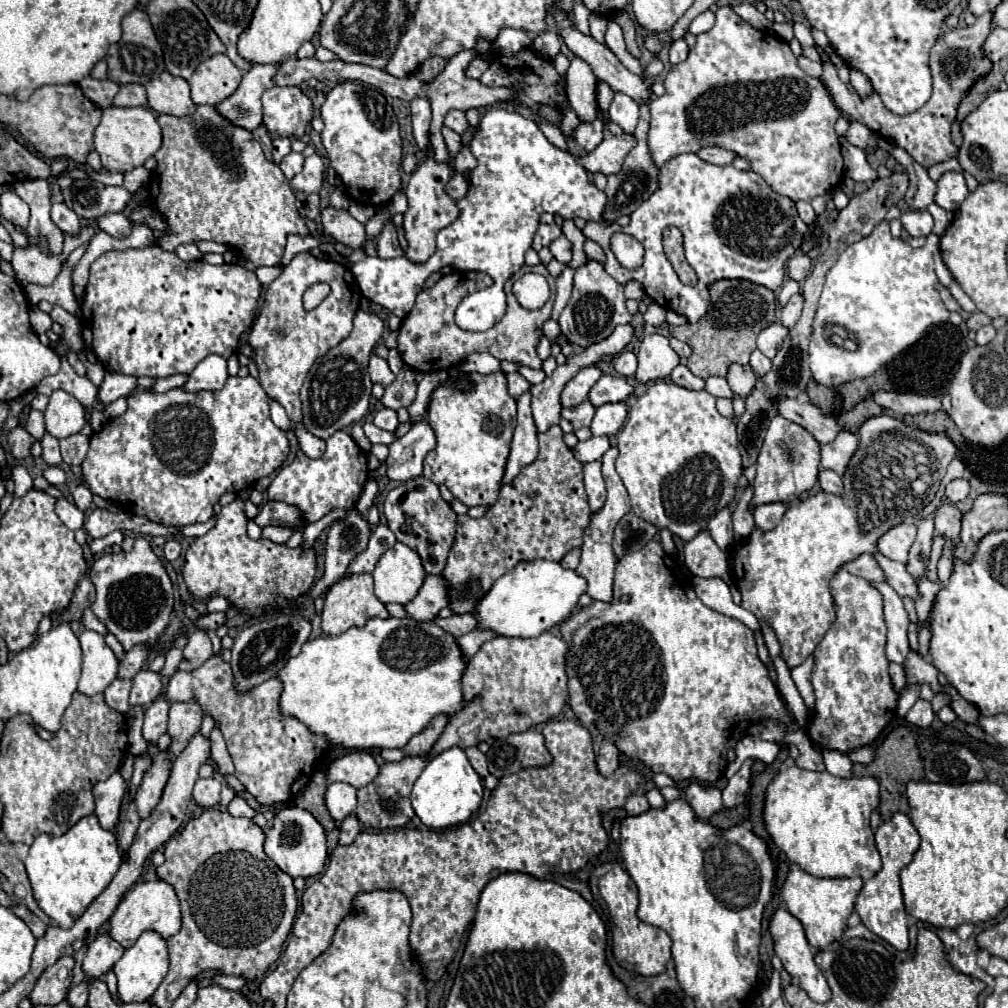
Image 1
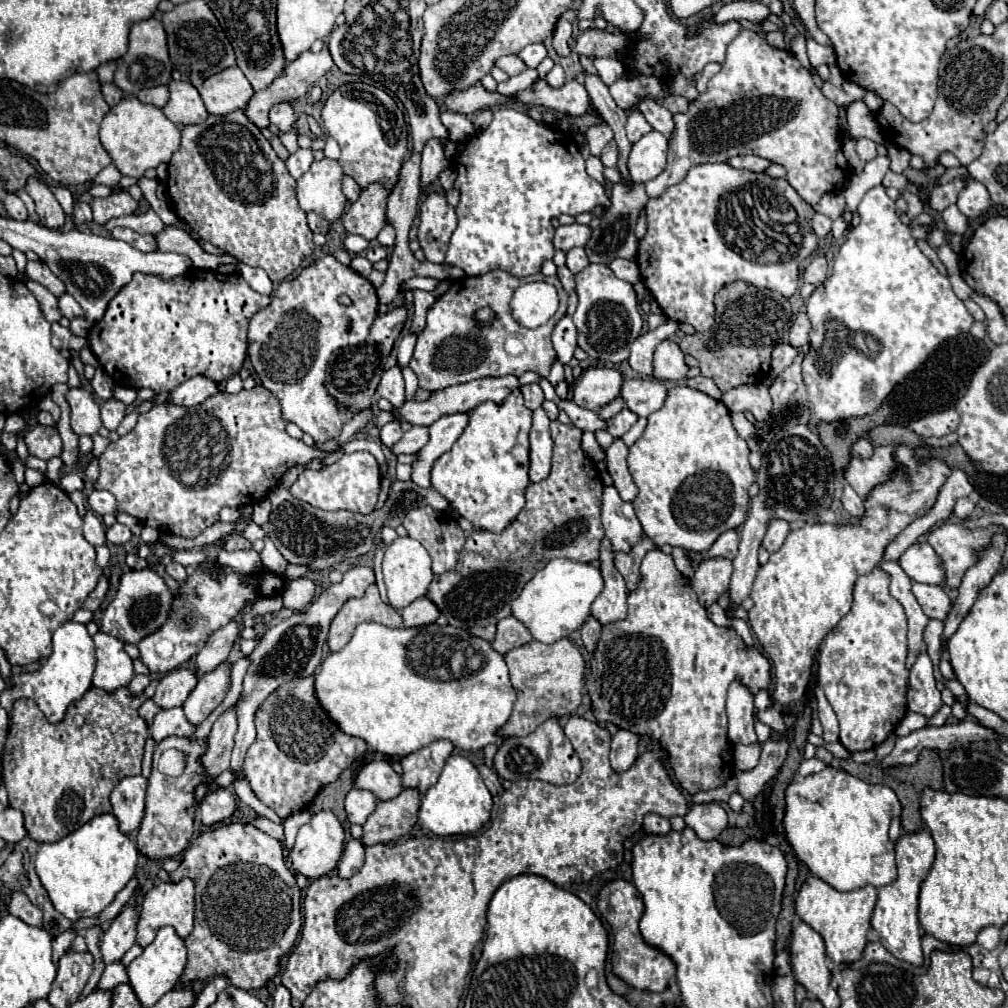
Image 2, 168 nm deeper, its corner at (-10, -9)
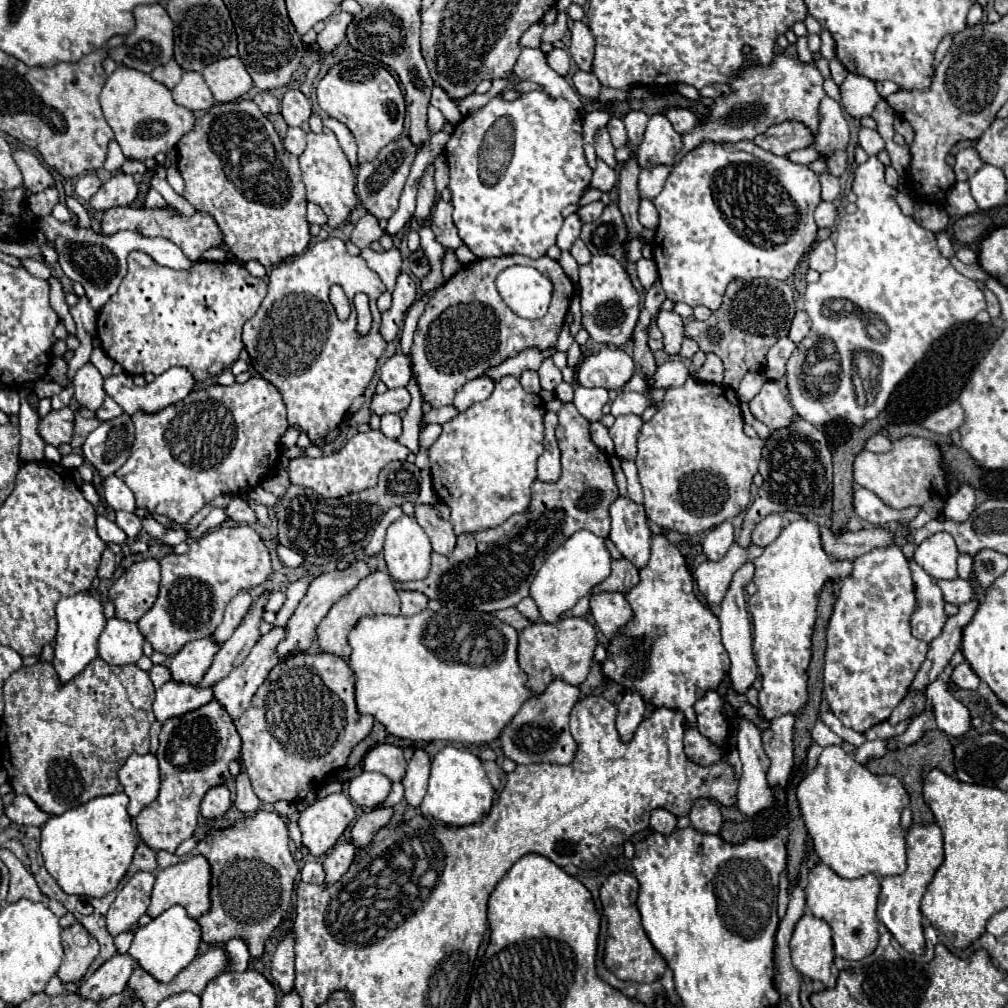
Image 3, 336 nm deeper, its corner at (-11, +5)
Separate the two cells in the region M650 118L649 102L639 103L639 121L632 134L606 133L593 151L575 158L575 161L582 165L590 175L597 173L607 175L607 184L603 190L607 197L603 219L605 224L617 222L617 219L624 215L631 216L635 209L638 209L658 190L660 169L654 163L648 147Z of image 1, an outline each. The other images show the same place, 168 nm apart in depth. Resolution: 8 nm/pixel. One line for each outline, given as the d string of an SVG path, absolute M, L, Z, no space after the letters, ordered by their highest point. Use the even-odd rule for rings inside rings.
M649 102L639 103L639 121L635 131L631 134L636 141L634 148L624 158L621 171L607 176L607 184L603 190L607 197L603 219L605 224L617 222L617 219L624 215L631 216L635 209L638 209L644 201L648 200L658 190L660 169L654 163L648 147L650 118Z
M624 132L623 135L606 133L593 151L576 157L575 161L590 175L597 173L614 175L621 171L624 158L634 148L635 143L635 138L630 133Z

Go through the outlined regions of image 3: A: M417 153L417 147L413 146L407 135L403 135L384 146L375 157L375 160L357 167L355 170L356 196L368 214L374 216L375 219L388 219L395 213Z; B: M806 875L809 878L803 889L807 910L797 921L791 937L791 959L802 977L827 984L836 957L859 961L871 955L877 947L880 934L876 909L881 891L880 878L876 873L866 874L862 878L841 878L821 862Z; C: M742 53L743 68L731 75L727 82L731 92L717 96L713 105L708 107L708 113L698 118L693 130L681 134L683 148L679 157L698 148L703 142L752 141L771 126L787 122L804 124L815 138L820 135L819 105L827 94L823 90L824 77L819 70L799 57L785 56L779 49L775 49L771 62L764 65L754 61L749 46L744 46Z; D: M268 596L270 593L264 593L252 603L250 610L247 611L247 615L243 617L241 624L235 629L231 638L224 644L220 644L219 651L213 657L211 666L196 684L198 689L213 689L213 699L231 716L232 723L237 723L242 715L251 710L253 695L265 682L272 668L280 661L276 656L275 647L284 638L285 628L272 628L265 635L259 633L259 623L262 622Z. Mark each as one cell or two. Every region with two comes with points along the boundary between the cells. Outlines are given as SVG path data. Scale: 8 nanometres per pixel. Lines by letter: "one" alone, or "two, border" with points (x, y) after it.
A: one
B: two, border (807, 910), (820, 917), (829, 926), (833, 953), (836, 956)
C: one
D: two, border (260, 635), (244, 659), (211, 687)

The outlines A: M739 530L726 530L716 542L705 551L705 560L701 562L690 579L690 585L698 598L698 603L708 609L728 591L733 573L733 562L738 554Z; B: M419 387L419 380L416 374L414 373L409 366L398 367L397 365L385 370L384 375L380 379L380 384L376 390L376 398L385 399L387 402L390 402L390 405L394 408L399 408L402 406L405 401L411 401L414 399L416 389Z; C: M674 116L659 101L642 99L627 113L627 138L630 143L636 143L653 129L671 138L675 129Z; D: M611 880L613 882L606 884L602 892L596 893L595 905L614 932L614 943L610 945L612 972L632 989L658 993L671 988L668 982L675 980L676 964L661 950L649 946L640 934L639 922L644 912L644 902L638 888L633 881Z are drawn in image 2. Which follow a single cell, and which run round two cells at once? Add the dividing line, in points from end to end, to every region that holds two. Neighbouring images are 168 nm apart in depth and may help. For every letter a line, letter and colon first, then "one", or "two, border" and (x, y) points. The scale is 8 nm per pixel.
A: two, border (705, 559), (721, 556), (730, 560)
B: two, border (401, 369), (404, 385), (405, 400)
C: two, border (636, 107), (644, 118), (652, 129)
D: one

